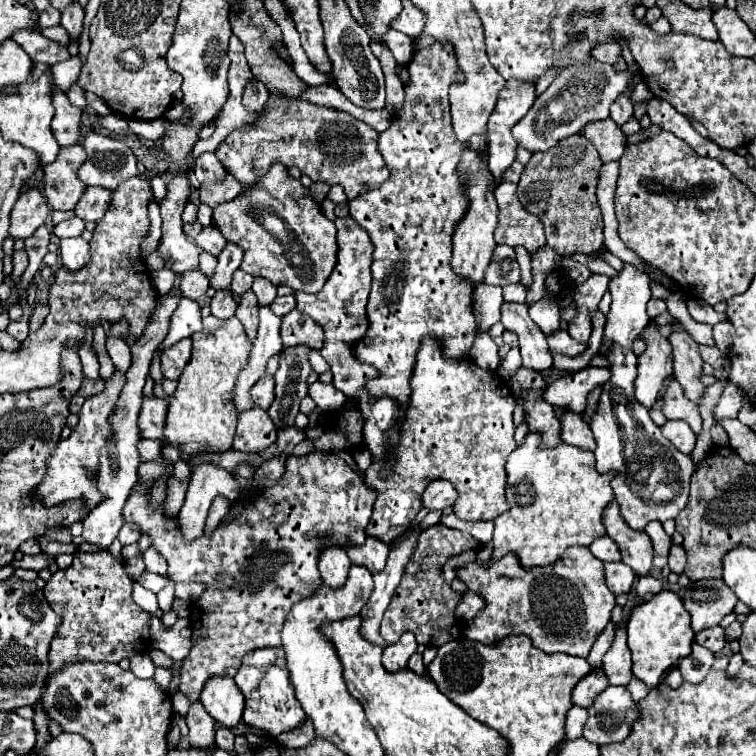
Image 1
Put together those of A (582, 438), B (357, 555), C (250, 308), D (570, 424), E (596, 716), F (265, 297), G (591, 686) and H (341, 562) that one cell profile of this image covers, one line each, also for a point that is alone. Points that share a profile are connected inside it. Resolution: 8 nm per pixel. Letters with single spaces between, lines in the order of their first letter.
A D
B
C
E
F
G
H

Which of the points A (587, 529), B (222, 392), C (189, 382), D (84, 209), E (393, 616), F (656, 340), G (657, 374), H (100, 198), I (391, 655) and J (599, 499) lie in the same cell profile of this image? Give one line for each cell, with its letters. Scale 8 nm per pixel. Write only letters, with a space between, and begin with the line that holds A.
A J
B C
D H
E
F G
I

